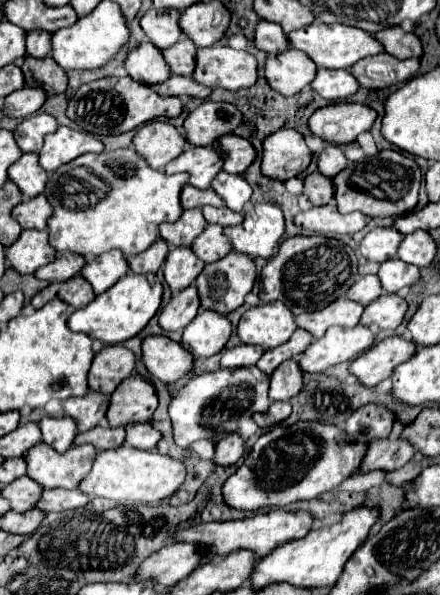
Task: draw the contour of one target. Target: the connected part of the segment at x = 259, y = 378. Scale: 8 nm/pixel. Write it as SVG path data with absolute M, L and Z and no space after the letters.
M257 366L235 370L221 368L215 372L203 372L199 376L193 376L183 388L177 390L175 396L171 396L169 416L175 444L181 448L189 448L195 440L213 438L213 434L221 436L227 432L235 432L237 420L241 416L253 416L255 412L267 410L267 390L269 376L263 374Z

